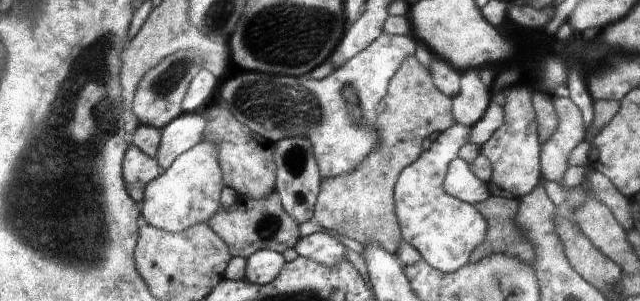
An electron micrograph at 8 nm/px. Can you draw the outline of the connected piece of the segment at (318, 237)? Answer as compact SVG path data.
M318 230L306 237L301 237L295 249L301 257L328 268L335 268L346 259L344 254L346 246L327 230Z

